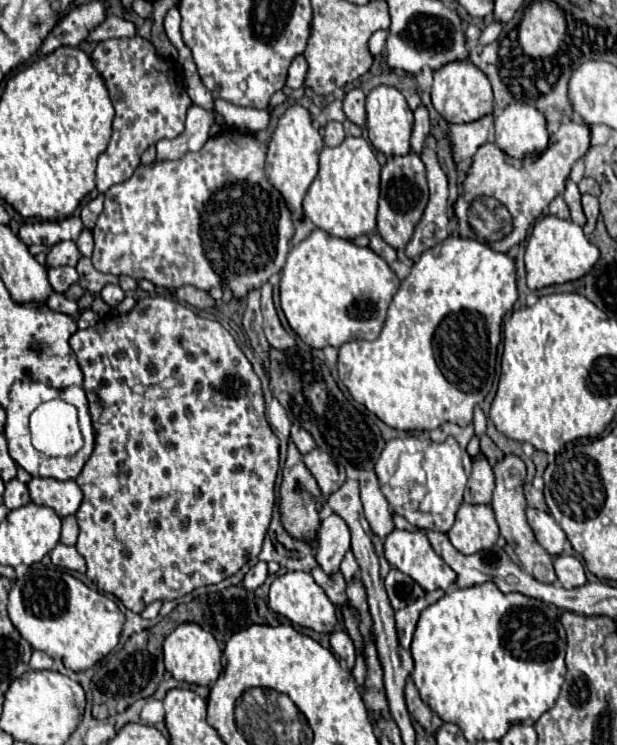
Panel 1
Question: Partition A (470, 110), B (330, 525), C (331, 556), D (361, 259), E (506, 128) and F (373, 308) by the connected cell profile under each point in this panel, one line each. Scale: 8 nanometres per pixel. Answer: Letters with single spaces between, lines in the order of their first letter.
A
B C
D F
E

